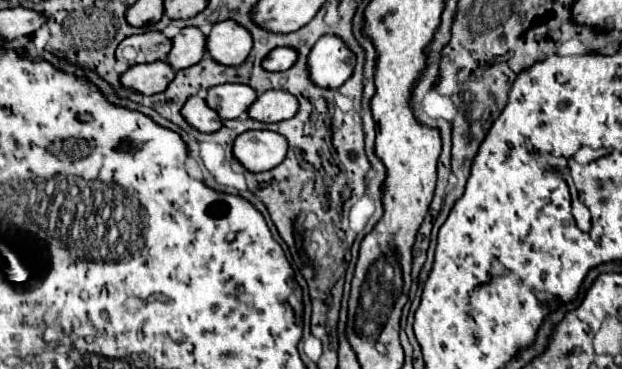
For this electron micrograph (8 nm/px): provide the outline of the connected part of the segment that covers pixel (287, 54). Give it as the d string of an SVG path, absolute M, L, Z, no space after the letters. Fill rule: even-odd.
M283 46L269 52L267 60L263 60L263 68L271 72L281 72L281 70L289 70L295 62L297 62L297 50Z

